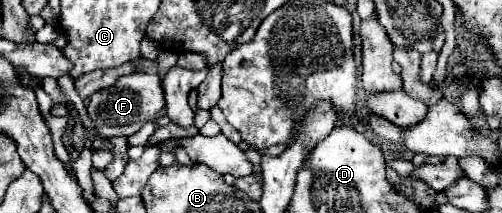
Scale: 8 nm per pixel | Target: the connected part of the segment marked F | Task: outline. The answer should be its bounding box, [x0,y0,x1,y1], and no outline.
[84,72,164,152]

